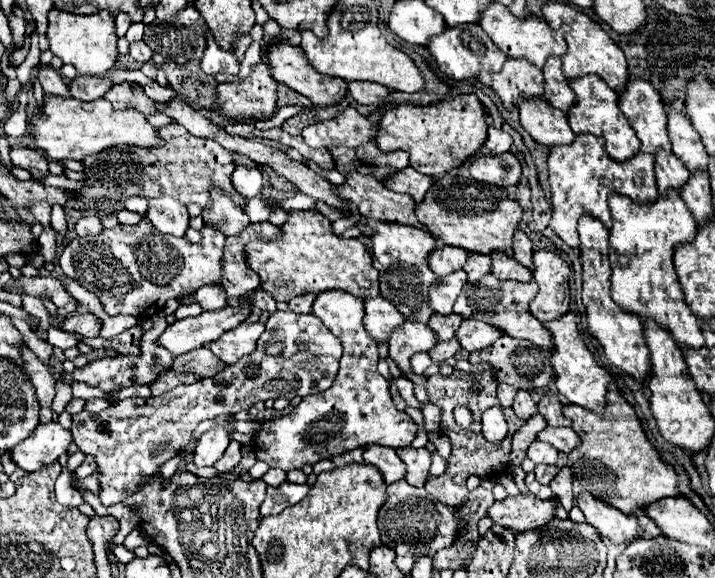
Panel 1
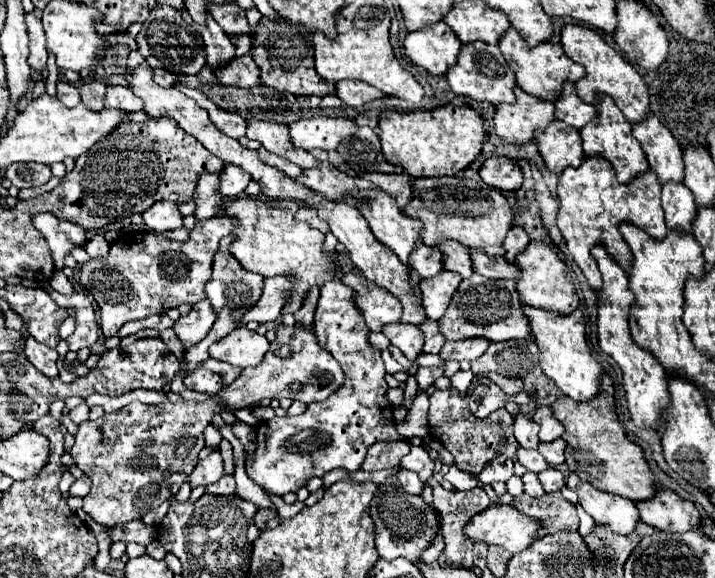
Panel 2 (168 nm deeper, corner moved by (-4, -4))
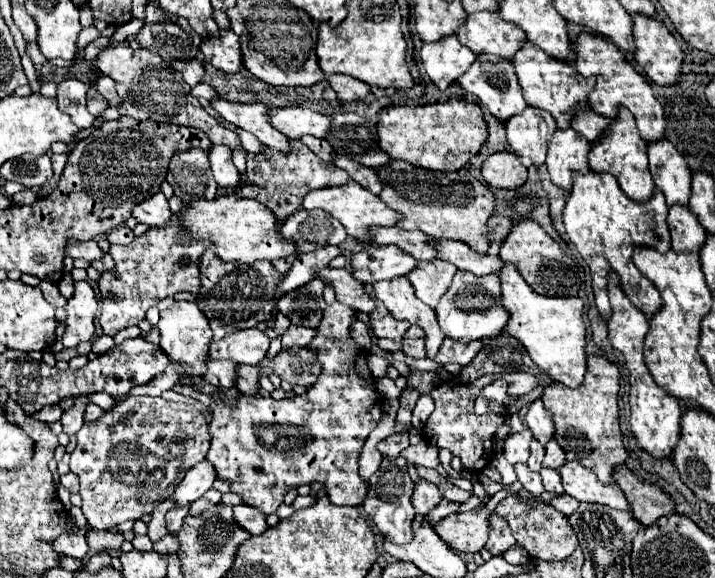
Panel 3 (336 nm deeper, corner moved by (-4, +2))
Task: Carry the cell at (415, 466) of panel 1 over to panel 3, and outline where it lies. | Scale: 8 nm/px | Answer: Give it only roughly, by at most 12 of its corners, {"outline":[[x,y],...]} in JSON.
{"outline":[[429,442],[401,452],[409,464],[437,468],[439,448]]}

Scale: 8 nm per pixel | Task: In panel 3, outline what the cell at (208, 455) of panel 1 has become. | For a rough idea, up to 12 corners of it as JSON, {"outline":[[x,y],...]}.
{"outline":[[203,460],[173,492],[175,506],[199,500],[215,482],[215,468]]}

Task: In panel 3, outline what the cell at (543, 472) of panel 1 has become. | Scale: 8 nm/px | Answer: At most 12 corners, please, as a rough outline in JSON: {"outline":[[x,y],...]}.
{"outline":[[541,468],[543,486],[547,492],[563,494],[557,470]]}

